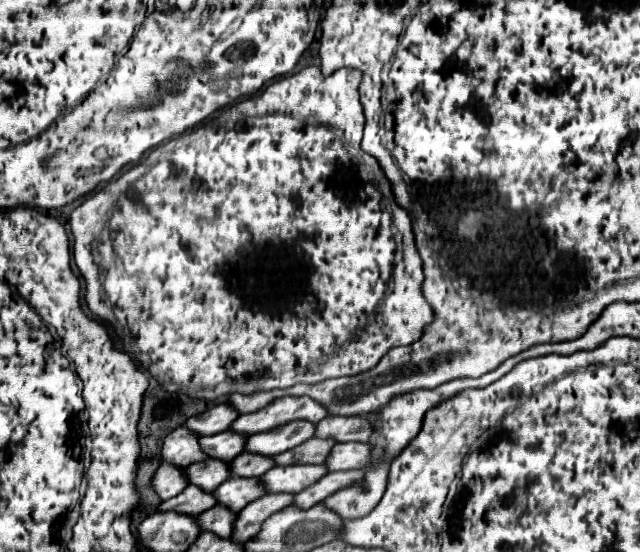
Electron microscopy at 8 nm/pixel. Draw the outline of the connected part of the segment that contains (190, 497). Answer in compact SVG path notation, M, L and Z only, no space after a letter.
M190 484L178 496L174 496L170 500L164 500L160 510L174 510L174 512L180 512L180 514L196 516L200 512L206 512L212 506L216 506L216 498L210 492L204 492L204 490L196 488L194 484Z

